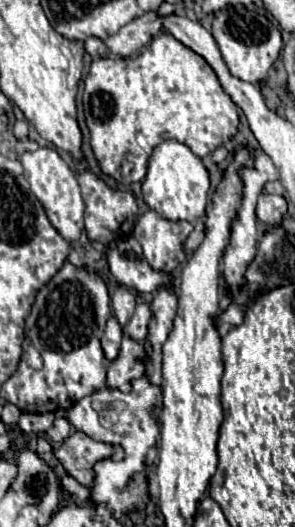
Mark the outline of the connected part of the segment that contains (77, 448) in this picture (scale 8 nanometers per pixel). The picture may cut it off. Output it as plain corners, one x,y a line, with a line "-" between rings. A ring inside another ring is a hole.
74,431
64,439
62,447
56,451
56,457
80,485
90,489
94,485
94,463
102,459
120,461
124,459
124,451
118,445
100,443
82,431

